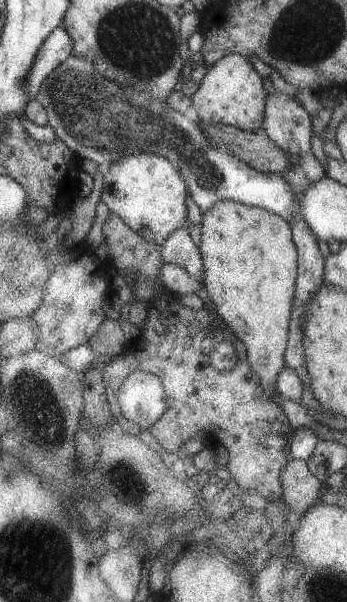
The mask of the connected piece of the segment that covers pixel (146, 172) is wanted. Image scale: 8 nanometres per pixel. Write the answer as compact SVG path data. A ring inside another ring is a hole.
M138 154L128 158L124 156L109 166L103 176L100 200L134 232L144 230L162 246L164 240L177 228L184 226L187 220L186 196L186 184L170 160L161 155Z

